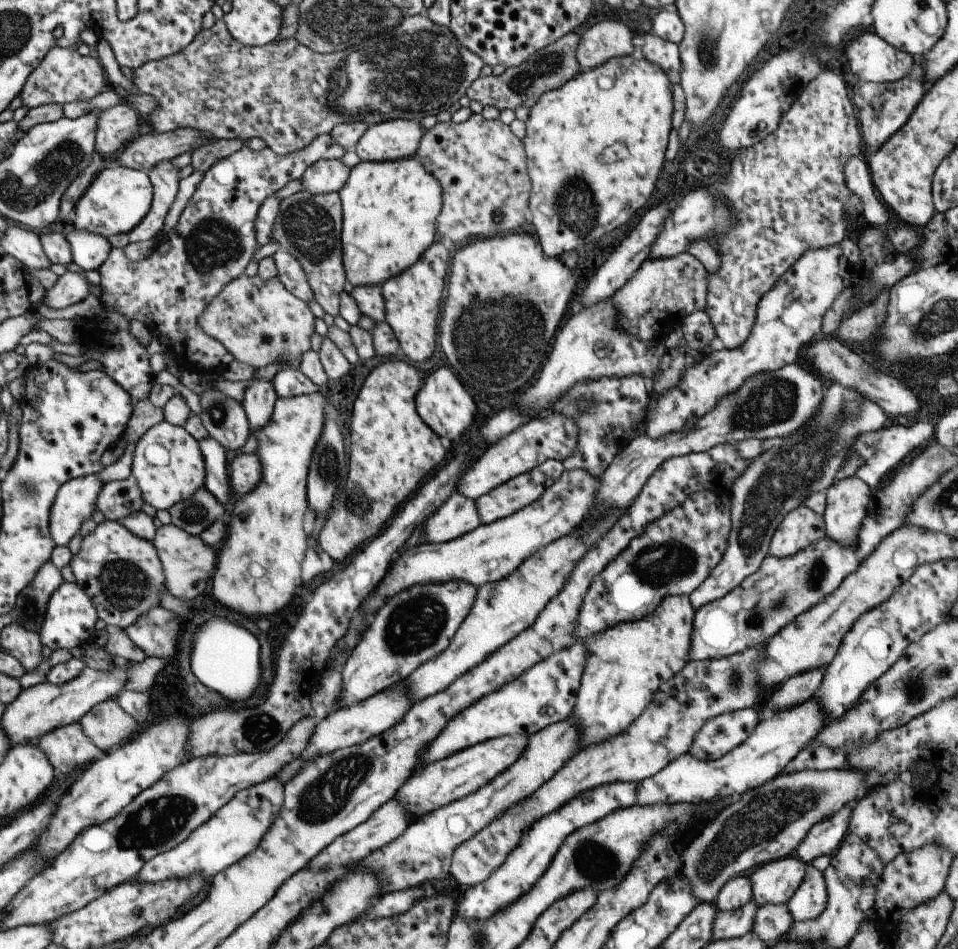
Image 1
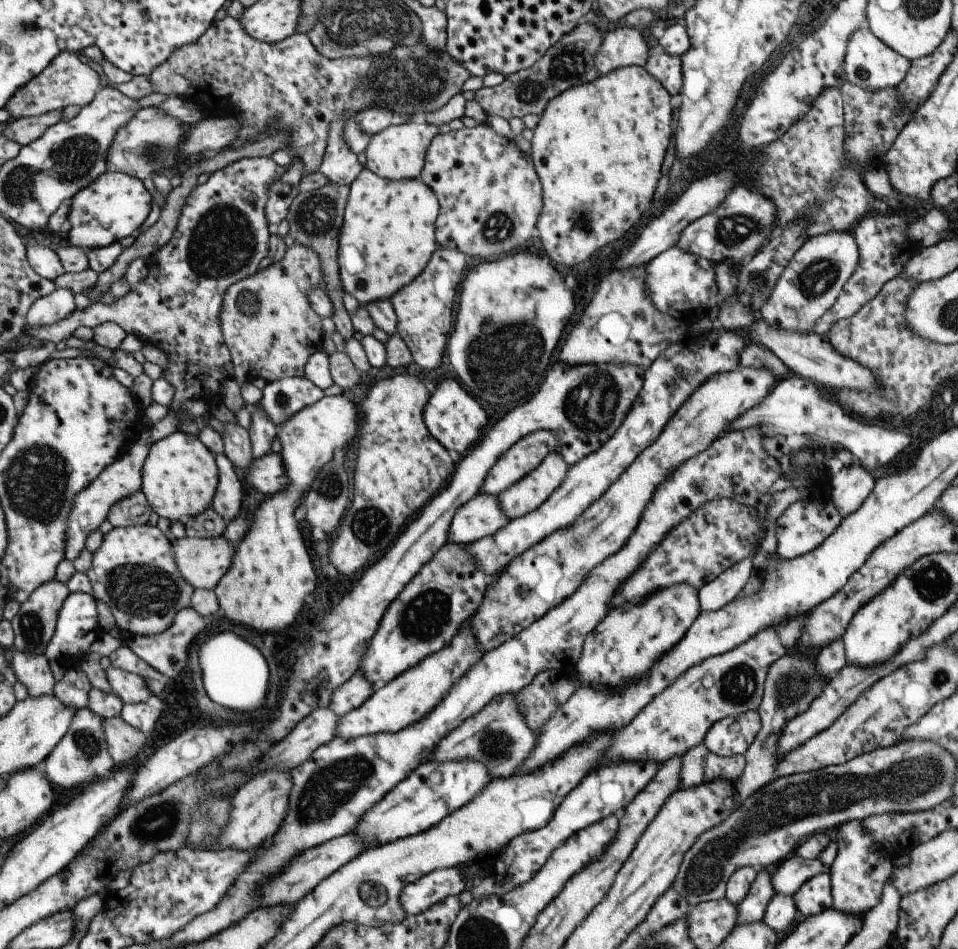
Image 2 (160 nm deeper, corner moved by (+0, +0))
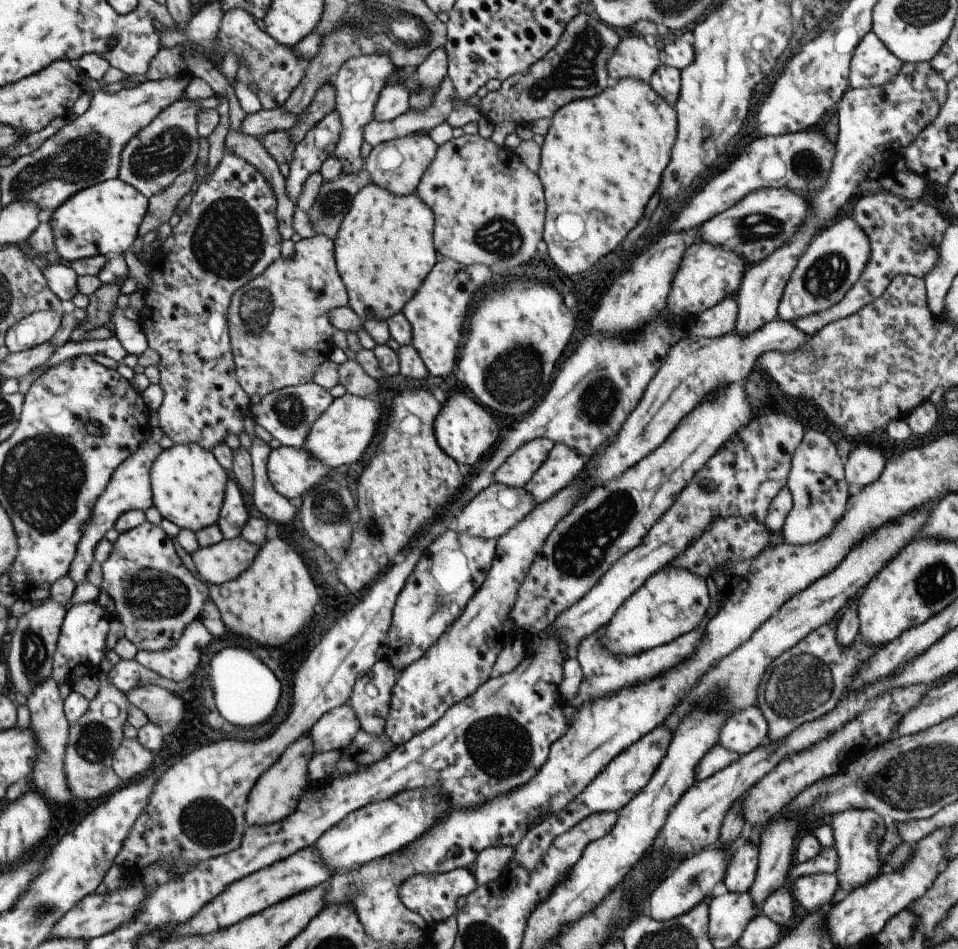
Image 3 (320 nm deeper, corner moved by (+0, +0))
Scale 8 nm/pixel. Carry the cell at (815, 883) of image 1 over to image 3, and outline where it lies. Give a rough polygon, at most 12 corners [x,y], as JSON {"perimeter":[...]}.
{"perimeter":[[835,873],[801,875],[788,886],[810,913],[831,903]]}

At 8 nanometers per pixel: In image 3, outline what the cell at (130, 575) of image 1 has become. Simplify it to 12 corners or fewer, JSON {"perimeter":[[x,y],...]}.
{"perimeter":[[146,520],[100,565],[124,637],[175,647],[208,584]]}

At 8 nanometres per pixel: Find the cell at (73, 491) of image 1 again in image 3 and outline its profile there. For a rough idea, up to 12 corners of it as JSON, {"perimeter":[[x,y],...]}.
{"perimeter":[[142,442],[94,502],[67,576],[86,580],[94,548],[127,511],[152,506],[149,469],[162,448]]}

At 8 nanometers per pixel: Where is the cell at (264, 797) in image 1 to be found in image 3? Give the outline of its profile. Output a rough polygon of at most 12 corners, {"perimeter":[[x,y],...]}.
{"perimeter":[[309,733],[284,748],[256,780],[246,826],[292,814],[310,783]]}

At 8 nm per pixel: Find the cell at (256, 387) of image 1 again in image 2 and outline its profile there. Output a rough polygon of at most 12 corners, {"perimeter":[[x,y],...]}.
{"perimeter":[[256,404],[248,437],[253,459],[269,452],[276,426]]}

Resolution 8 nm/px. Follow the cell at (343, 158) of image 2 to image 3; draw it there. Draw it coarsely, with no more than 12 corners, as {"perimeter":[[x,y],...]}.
{"perimeter":[[387,53],[341,63],[332,82],[341,132],[331,157],[362,168],[374,102],[397,70]]}

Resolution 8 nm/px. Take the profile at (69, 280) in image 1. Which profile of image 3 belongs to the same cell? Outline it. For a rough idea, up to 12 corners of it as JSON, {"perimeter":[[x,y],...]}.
{"perimeter":[[35,311],[4,334],[9,353],[50,342],[63,314]]}

